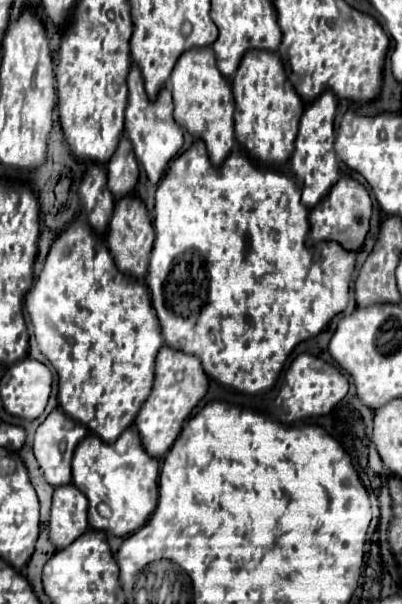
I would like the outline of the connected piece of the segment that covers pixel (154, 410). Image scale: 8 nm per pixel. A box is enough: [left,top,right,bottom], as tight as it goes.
[135,346,209,458]

